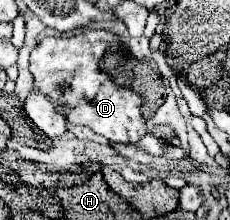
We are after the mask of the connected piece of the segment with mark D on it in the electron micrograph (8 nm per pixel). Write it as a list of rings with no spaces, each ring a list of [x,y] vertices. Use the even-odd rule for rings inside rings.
[[[84,31],[72,37],[46,37],[30,53],[30,73],[34,77],[34,87],[54,103],[64,105],[64,115],[72,123],[90,127],[94,133],[104,135],[110,143],[132,145],[146,135],[142,101],[134,89],[116,85],[98,67],[104,51],[118,45],[122,45],[120,39],[110,31]],[[60,83],[70,83],[72,89],[62,93],[56,89]]]

